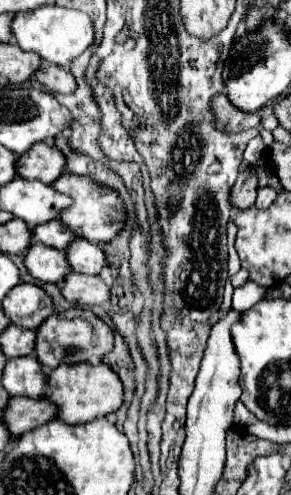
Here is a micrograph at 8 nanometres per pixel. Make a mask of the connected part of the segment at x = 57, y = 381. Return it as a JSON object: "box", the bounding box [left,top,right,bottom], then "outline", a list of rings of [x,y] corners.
{"box":[48,364,124,424],"outline":[[[62,364],[48,376],[48,400],[58,404],[58,418],[68,424],[84,424],[92,422],[100,416],[108,416],[116,412],[124,402],[124,384],[120,376],[108,364]]]}

